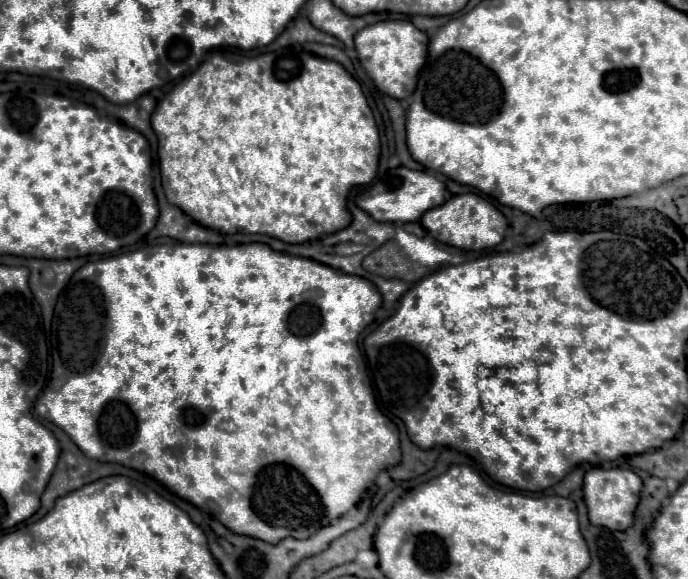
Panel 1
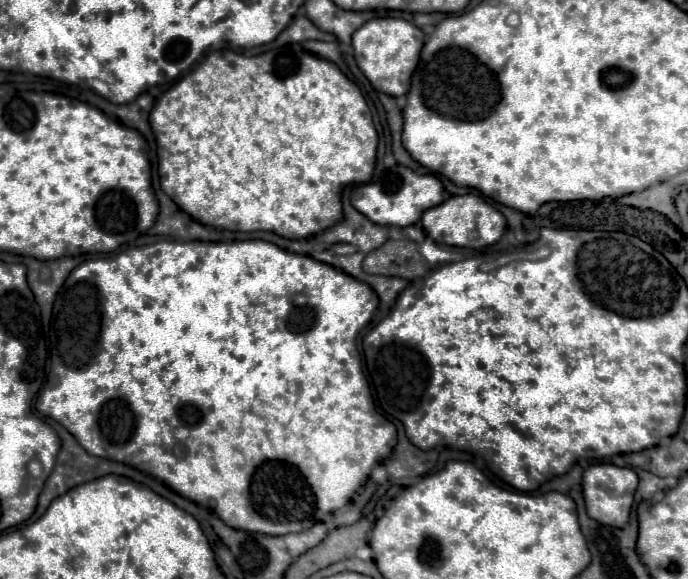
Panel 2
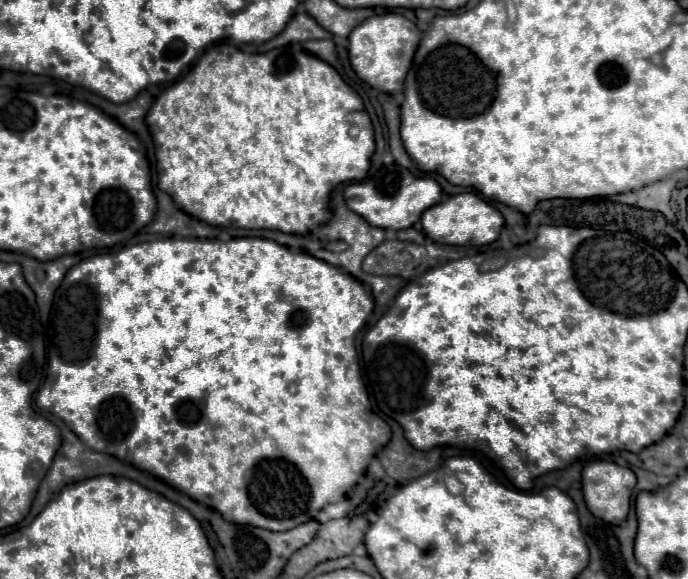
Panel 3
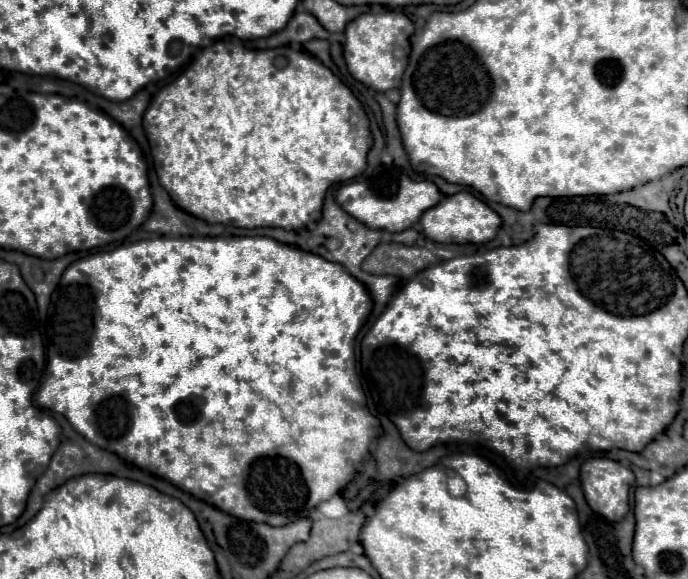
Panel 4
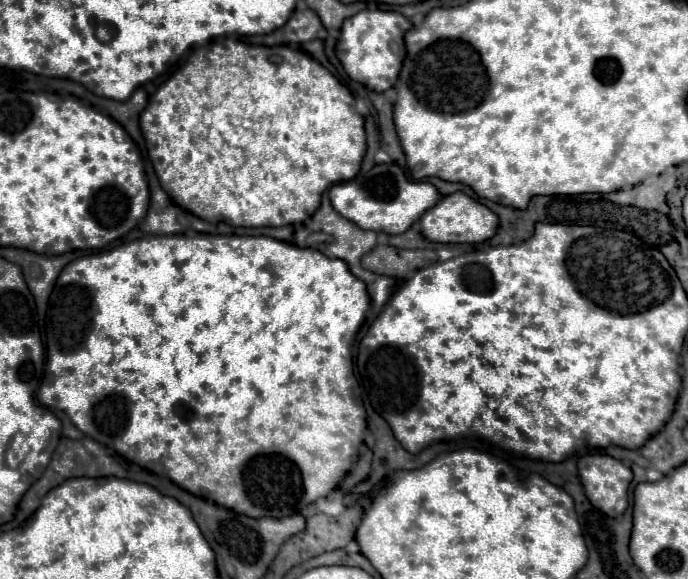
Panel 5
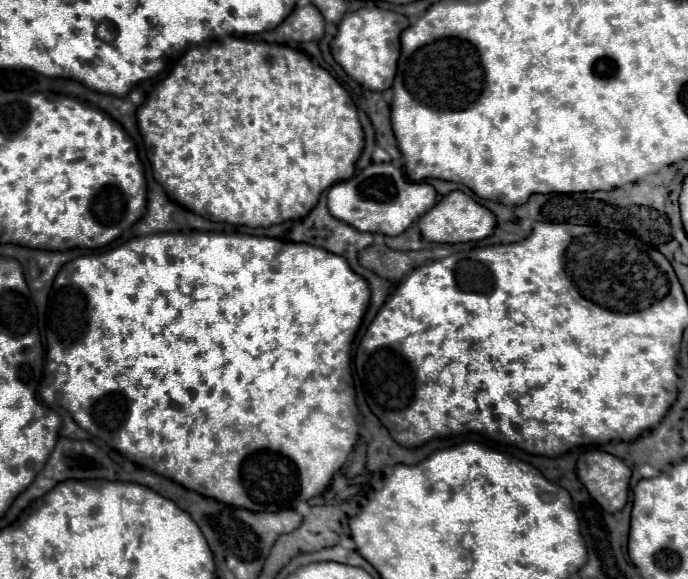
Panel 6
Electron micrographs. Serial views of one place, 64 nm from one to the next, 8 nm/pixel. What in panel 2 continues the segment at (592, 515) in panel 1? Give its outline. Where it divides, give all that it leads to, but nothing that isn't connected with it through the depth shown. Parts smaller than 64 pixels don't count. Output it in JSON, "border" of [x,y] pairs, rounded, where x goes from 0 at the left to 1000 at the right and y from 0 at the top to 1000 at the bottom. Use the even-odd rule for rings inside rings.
{"border":[[[860,801],[860,805],[855,805],[849,812],[849,826],[846,826],[846,853],[852,864],[855,891],[875,902],[875,905],[904,912],[913,902],[924,839],[927,839],[927,822],[919,808],[901,808],[892,801]]]}

